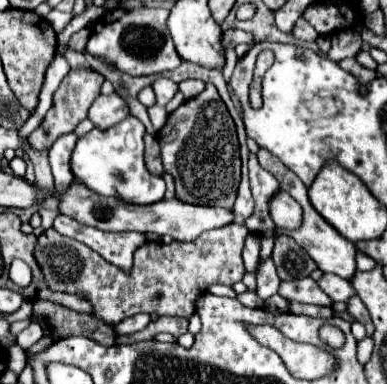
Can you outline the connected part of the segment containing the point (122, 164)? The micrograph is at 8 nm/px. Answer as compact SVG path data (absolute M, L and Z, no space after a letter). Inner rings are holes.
M129 115L121 124L101 132L93 128L81 136L71 154L71 172L75 180L99 196L115 196L129 204L155 204L165 194L163 178L153 176L144 161L144 134L146 129L134 116Z

